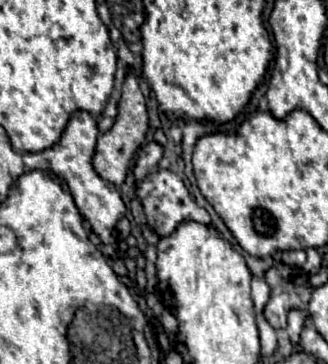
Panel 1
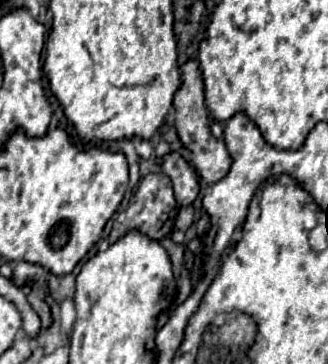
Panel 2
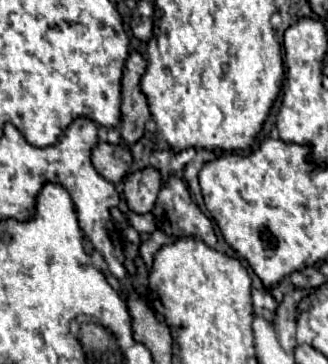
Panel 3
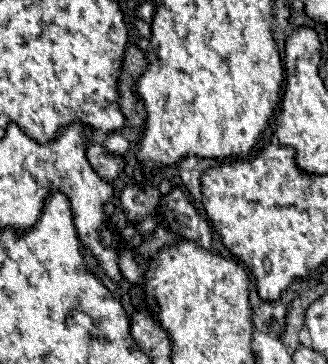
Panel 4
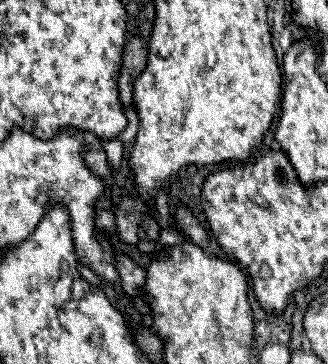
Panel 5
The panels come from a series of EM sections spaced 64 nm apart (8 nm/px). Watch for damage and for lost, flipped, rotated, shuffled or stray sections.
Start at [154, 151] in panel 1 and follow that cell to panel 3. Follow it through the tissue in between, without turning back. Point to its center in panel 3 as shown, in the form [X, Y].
[141, 190]

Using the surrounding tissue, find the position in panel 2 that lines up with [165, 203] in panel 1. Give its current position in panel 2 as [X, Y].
[156, 207]

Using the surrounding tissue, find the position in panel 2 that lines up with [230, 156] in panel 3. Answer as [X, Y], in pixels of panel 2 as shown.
[97, 156]

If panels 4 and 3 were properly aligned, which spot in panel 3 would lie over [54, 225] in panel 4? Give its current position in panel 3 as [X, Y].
[54, 225]

